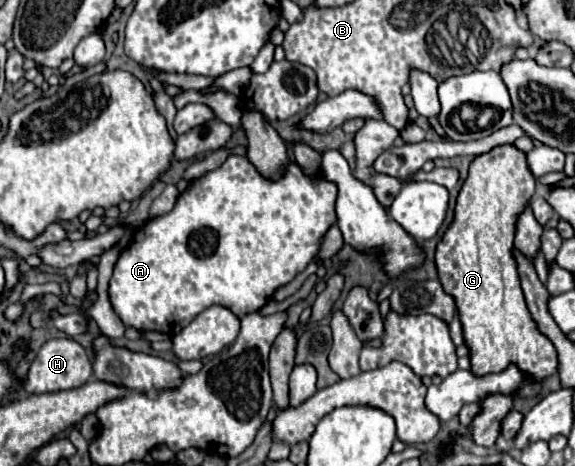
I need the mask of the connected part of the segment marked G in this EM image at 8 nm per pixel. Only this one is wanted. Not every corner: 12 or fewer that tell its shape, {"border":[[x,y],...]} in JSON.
{"border":[[526,153],[474,157],[436,247],[476,377],[558,369],[514,257]]}

